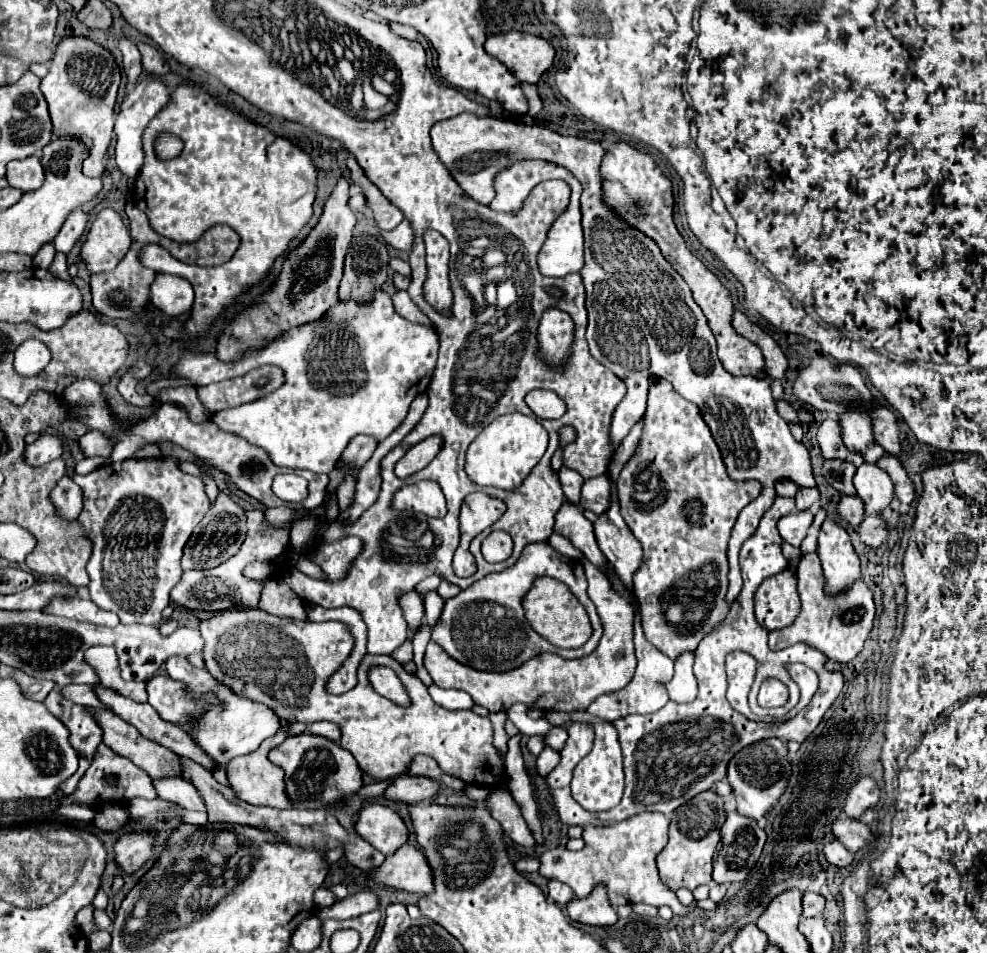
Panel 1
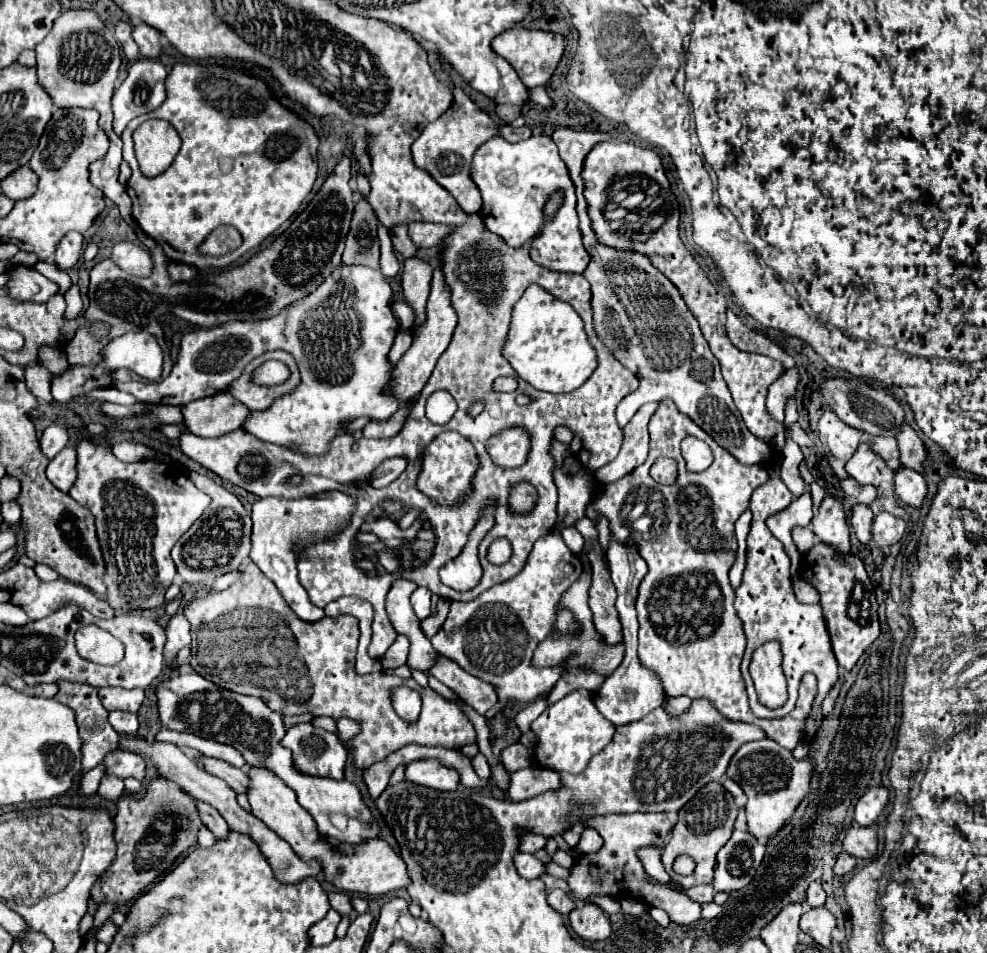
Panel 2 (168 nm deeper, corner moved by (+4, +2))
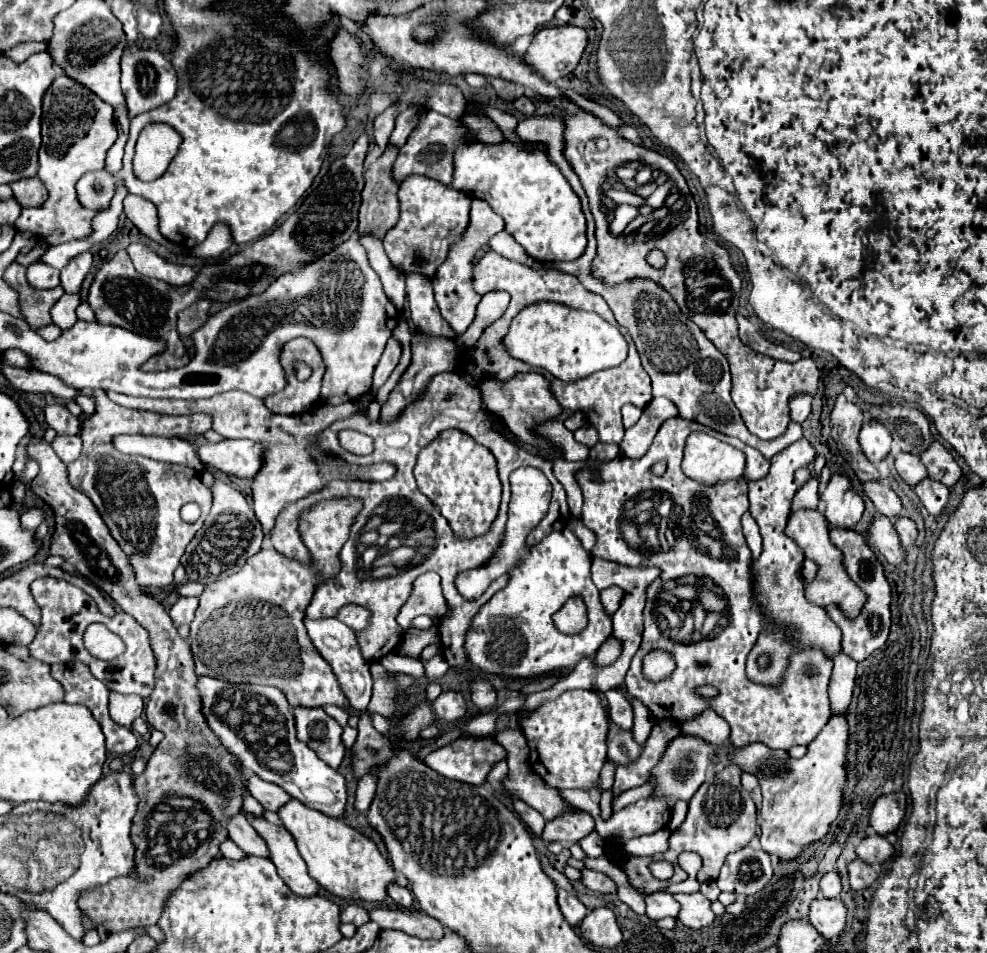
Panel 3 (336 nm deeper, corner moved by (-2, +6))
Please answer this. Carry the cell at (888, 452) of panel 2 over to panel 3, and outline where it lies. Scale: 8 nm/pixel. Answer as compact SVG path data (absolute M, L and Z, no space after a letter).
M900 452L896 456L896 470L898 470L898 476L910 486L914 488L918 482L922 482L924 478L928 478L928 472L926 472L926 466L920 462L918 456L912 456L912 454L906 454L906 452Z

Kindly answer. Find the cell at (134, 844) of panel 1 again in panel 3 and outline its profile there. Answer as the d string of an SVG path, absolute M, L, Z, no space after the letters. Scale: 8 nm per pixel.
M30 438L26 450L40 464L40 472L32 480L32 490L48 502L56 514L56 532L50 552L76 566L82 576L106 592L126 614L146 628L156 656L156 688L146 704L146 718L154 730L164 734L164 740L150 756L146 770L134 780L142 800L138 816L132 822L136 870L154 876L154 880L150 884L140 884L132 878L114 878L108 884L84 890L78 898L78 908L94 926L104 926L110 934L118 934L156 924L170 894L178 890L184 880L220 858L220 844L228 838L226 824L242 810L248 776L238 772L236 756L222 746L220 738L216 738L204 720L190 646L178 634L166 608L136 582L126 552L112 538L88 496L70 486L66 464L52 452L52 446L42 438Z

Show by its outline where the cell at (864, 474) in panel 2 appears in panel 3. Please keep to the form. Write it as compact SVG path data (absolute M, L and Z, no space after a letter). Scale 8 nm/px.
M866 420L860 430L860 446L870 462L882 460L892 450L892 436L878 420Z

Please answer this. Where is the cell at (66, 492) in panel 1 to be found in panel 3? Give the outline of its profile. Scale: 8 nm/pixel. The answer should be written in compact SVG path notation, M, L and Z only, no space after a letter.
M56 436L52 440L52 448L58 454L58 458L64 464L68 464L68 462L76 460L76 456L80 456L82 440L80 440L80 436Z

